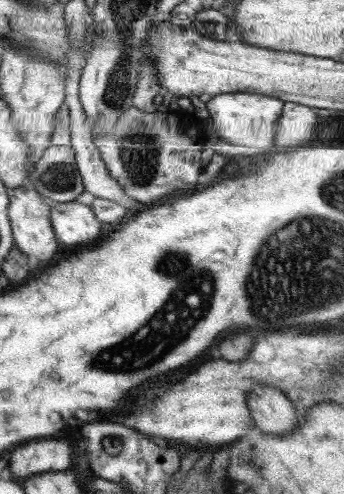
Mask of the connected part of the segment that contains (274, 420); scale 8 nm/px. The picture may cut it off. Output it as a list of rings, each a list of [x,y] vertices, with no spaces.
[[[255,384],[246,404],[254,426],[266,434],[288,435],[304,420],[304,415],[295,409],[292,396],[266,385]]]

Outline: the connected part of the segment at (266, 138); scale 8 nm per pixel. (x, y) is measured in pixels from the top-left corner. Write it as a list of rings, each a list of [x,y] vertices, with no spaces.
[[[226,92],[217,94],[207,102],[218,136],[228,144],[259,149],[260,153],[275,150],[276,122],[283,110],[284,101],[258,93]]]

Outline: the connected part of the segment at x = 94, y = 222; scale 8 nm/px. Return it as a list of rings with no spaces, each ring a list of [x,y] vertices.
[[[78,202],[53,204],[50,213],[51,223],[59,244],[66,244],[70,250],[79,250],[84,245],[92,245],[107,232],[90,207]]]

